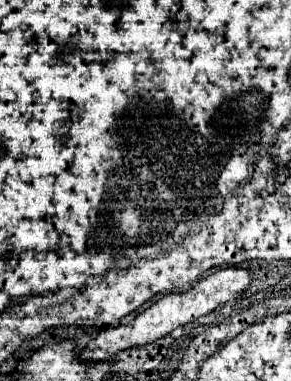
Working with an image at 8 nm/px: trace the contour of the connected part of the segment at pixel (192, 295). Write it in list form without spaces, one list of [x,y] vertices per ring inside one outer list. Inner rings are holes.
[[[225,267],[225,269],[219,269],[219,271],[211,273],[209,277],[201,279],[195,287],[191,287],[185,293],[173,293],[173,295],[161,297],[149,309],[141,311],[133,321],[101,331],[81,351],[81,359],[83,361],[105,361],[105,359],[111,359],[115,355],[115,351],[153,343],[159,337],[171,333],[175,327],[183,327],[183,325],[191,323],[193,319],[199,319],[199,317],[207,315],[207,313],[215,311],[219,305],[225,305],[229,301],[235,301],[243,291],[249,289],[249,285],[251,285],[251,271],[249,269],[243,269],[243,267]]]

